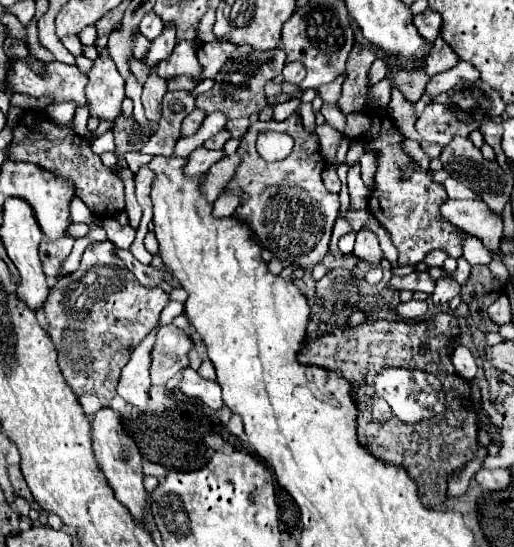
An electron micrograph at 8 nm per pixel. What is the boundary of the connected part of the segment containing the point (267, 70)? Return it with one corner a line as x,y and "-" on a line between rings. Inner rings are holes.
238,46
228,56
228,60
226,60
224,68
218,72
218,76
214,78
214,86
196,98
196,108
202,108
206,114
220,110
230,120
248,118
268,106
266,98
264,98
264,84
268,80
272,80
274,76
282,74
284,64
286,64
286,52
282,46
276,46
268,52
256,52
250,46
-
230,82
232,82
232,88
230,88

